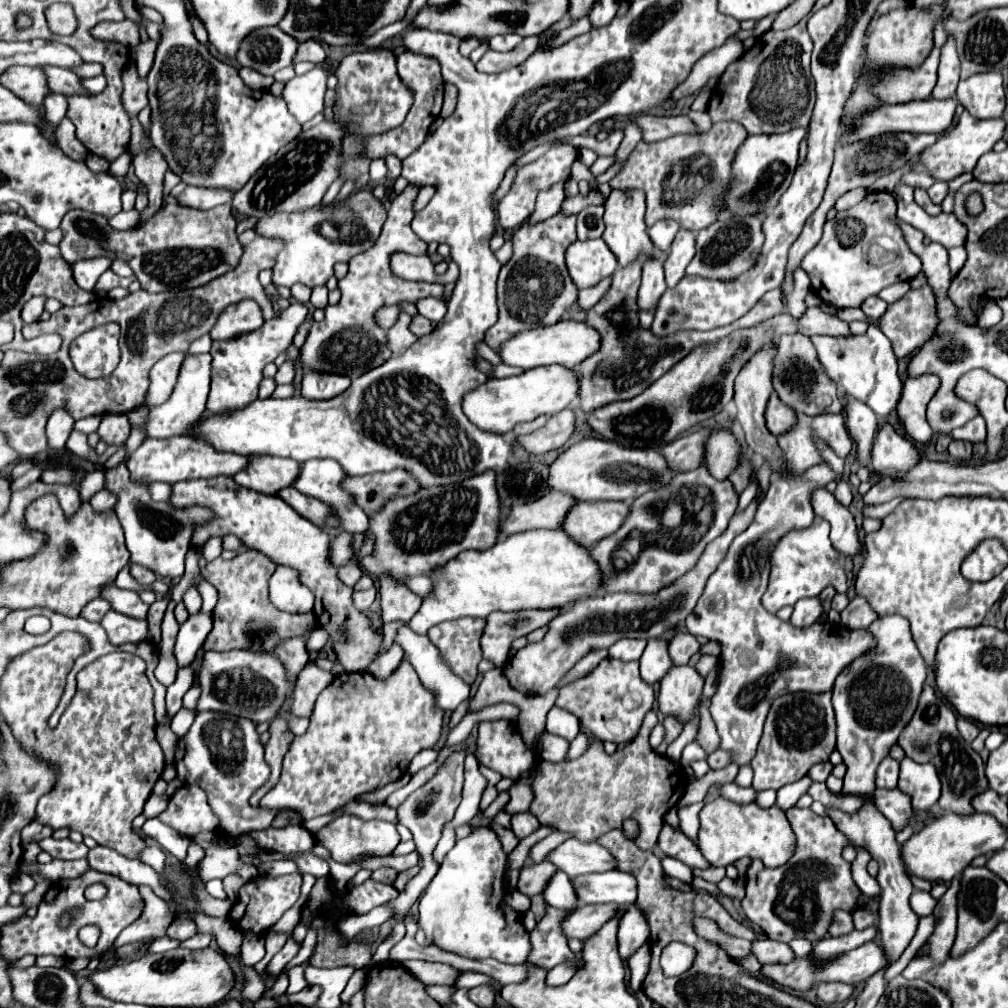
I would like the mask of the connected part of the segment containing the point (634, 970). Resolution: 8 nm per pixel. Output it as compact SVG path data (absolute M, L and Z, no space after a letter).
M648 944L640 946L630 958L628 958L628 968L630 968L630 988L632 992L638 992L642 988L642 982L648 974L650 968L650 948Z

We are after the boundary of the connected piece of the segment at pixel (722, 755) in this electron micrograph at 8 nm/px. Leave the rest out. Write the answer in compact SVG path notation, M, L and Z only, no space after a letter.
M716 750L708 756L708 764L712 770L720 770L720 768L726 768L730 764L730 754L726 750Z

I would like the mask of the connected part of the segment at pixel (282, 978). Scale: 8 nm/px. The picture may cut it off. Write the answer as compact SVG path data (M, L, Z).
M284 970L284 972L276 978L276 982L274 982L272 990L268 990L268 992L264 994L264 998L276 998L276 996L284 994L284 992L286 992L286 988L288 988L288 972Z

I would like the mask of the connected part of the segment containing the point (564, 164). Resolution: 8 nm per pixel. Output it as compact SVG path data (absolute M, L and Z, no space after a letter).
M562 144L562 146L556 146L552 150L548 150L544 156L540 156L538 160L526 164L520 168L510 192L496 204L496 214L498 214L498 224L504 228L504 230L512 230L512 228L518 228L522 222L526 222L530 218L530 214L534 212L534 204L536 204L536 196L540 190L548 190L552 184L560 182L560 180L566 180L570 176L570 166L572 162L576 160L578 156L578 150L568 146L568 144Z

